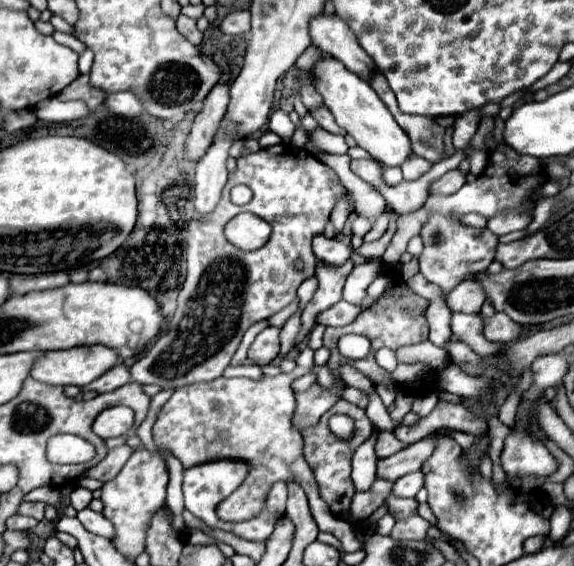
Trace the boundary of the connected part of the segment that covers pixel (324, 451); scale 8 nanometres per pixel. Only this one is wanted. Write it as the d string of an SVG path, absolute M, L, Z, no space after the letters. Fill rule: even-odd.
M345 400L335 402L335 406L333 406L331 410L327 410L327 414L323 414L323 418L321 418L315 426L305 428L305 430L301 432L301 436L303 436L303 440L305 440L305 460L307 460L307 464L311 466L313 474L315 474L315 480L317 480L317 484L319 484L319 494L321 494L321 498L329 504L329 508L331 508L333 514L339 514L339 518L343 518L343 520L347 520L347 522L351 522L351 524L357 524L357 522L349 516L351 498L353 498L353 494L355 494L355 488L353 488L353 482L351 482L350 476L352 471L352 456L355 452L355 448L357 448L359 444L363 444L363 442L371 436L371 432L373 432L373 424L371 424L371 420L367 418L365 410L361 410L359 406L355 406L355 404L351 404L351 402L345 402ZM333 414L347 414L347 416L351 416L351 418L355 420L357 430L355 430L355 436L353 436L351 440L345 442L345 440L339 440L335 434L331 434L331 430L327 428L327 420L329 420Z

